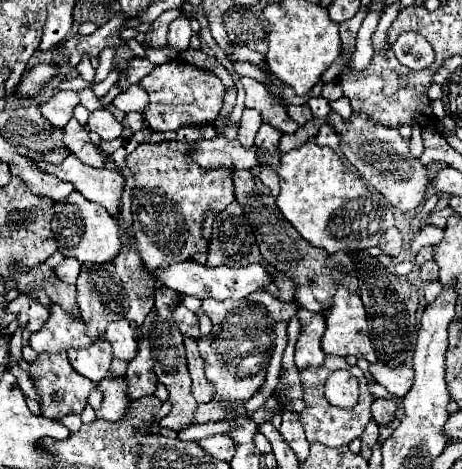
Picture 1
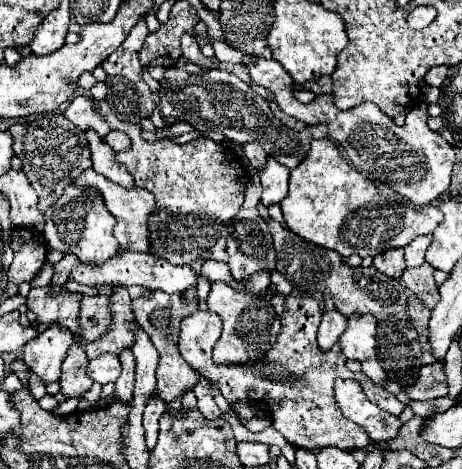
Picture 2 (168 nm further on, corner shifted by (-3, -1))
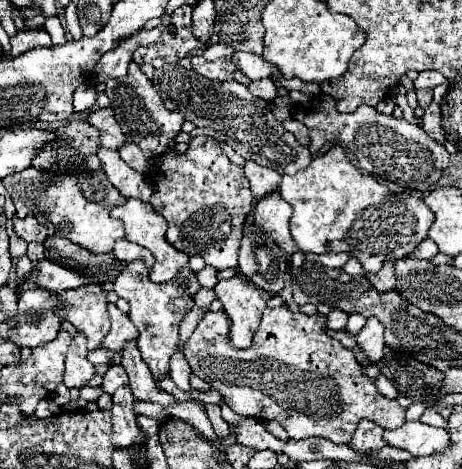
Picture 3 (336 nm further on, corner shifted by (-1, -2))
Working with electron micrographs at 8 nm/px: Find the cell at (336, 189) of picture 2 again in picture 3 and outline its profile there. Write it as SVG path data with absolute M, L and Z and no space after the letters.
M332 146L326 154L316 156L306 170L298 170L294 176L282 176L280 182L282 198L294 208L290 218L290 234L294 242L304 252L312 254L348 252L362 262L366 272L376 272L388 258L402 258L410 254L428 236L428 228L434 222L434 212L422 202L422 198L404 192L410 190L392 182L380 182L370 174L362 174L340 146Z

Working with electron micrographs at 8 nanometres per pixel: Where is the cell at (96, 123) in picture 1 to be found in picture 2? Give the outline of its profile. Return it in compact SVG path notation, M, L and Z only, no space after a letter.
M112 131L112 133L108 133L106 143L108 143L114 151L126 151L126 149L130 149L130 139L128 139L128 135L122 133L122 131Z

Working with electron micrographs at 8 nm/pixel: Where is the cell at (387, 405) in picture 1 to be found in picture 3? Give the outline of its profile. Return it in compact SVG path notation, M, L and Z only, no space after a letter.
M362 418L358 422L358 428L356 428L356 434L350 442L350 446L358 452L374 452L374 450L380 450L386 446L384 442L384 430L376 424L376 422L370 422L368 418Z

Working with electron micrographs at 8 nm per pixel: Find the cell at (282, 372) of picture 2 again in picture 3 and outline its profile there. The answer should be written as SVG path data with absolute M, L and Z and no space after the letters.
M288 306L266 308L262 314L262 326L254 336L252 346L246 350L236 350L228 344L228 326L230 320L224 312L206 312L184 344L184 358L192 372L216 388L222 394L222 400L236 414L276 420L294 440L322 436L334 444L350 444L360 418L370 418L382 428L398 428L404 422L406 408L402 408L396 400L380 396L372 378L362 374L362 366L354 358L352 350L344 348L336 338L324 334L326 316L292 312Z

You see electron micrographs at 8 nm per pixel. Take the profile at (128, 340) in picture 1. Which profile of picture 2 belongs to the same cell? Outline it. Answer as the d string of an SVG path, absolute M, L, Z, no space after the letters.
M132 351L122 353L120 361L122 361L122 375L116 381L114 399L122 401L122 403L130 403L132 401L132 391L134 391L134 367L136 367Z

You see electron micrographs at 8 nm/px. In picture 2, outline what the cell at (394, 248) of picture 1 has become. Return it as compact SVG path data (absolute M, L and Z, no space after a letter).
M392 249L386 253L380 253L374 257L374 269L388 275L388 277L400 277L404 271L404 251L402 249Z

